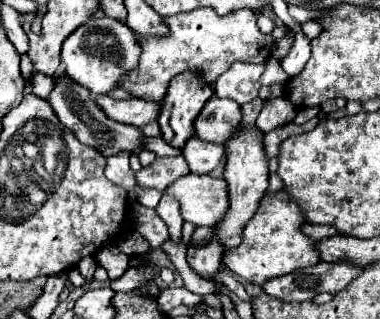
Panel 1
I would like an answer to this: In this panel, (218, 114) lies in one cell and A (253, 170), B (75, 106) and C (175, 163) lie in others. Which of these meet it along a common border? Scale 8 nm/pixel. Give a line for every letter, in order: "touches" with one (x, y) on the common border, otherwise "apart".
A: touches (232, 134)
B: apart
C: apart

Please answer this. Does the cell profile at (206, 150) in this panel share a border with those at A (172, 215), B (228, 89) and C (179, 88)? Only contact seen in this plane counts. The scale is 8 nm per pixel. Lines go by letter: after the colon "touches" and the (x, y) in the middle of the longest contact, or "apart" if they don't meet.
A: apart
B: apart
C: touches (186, 141)

